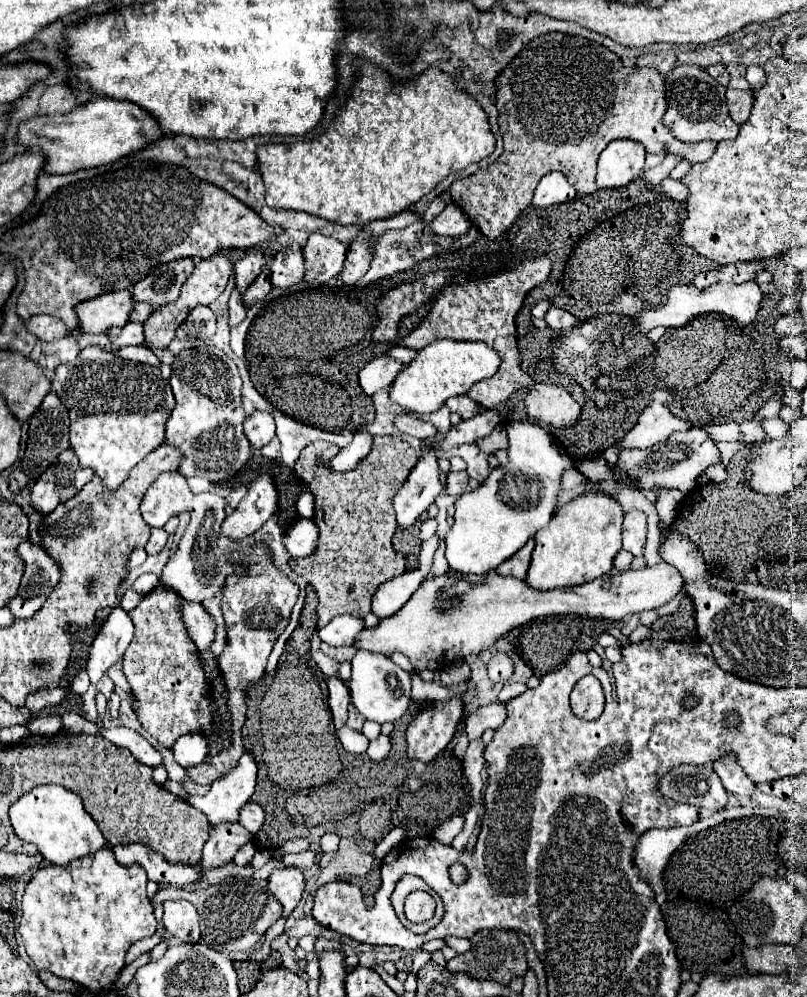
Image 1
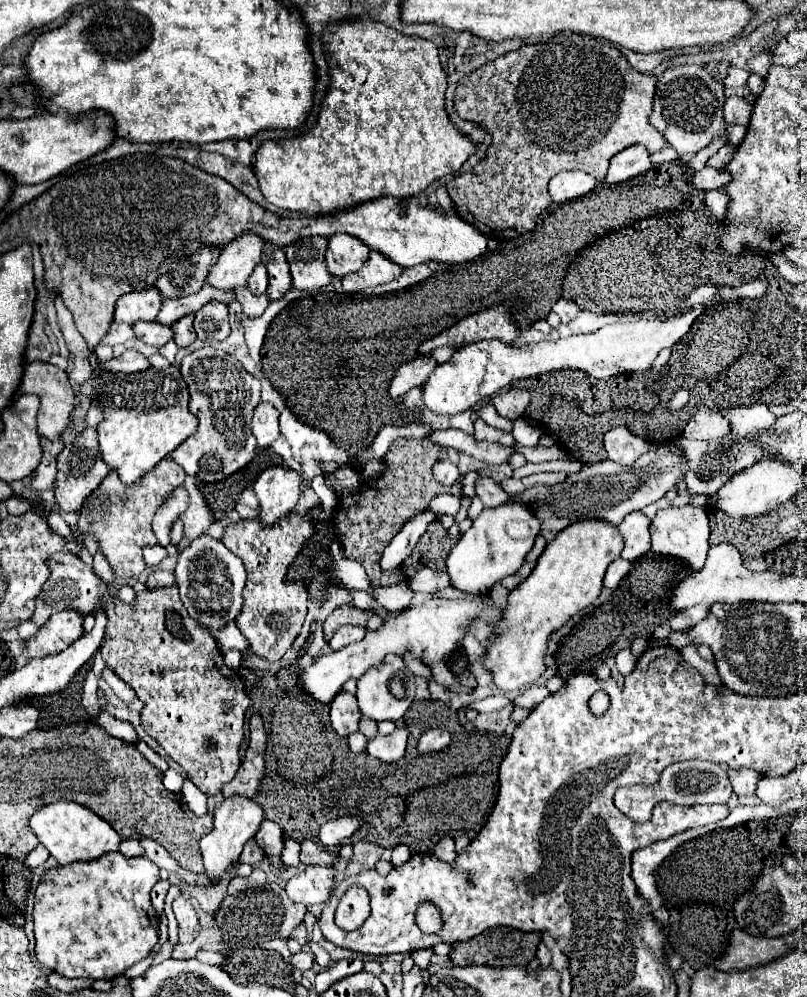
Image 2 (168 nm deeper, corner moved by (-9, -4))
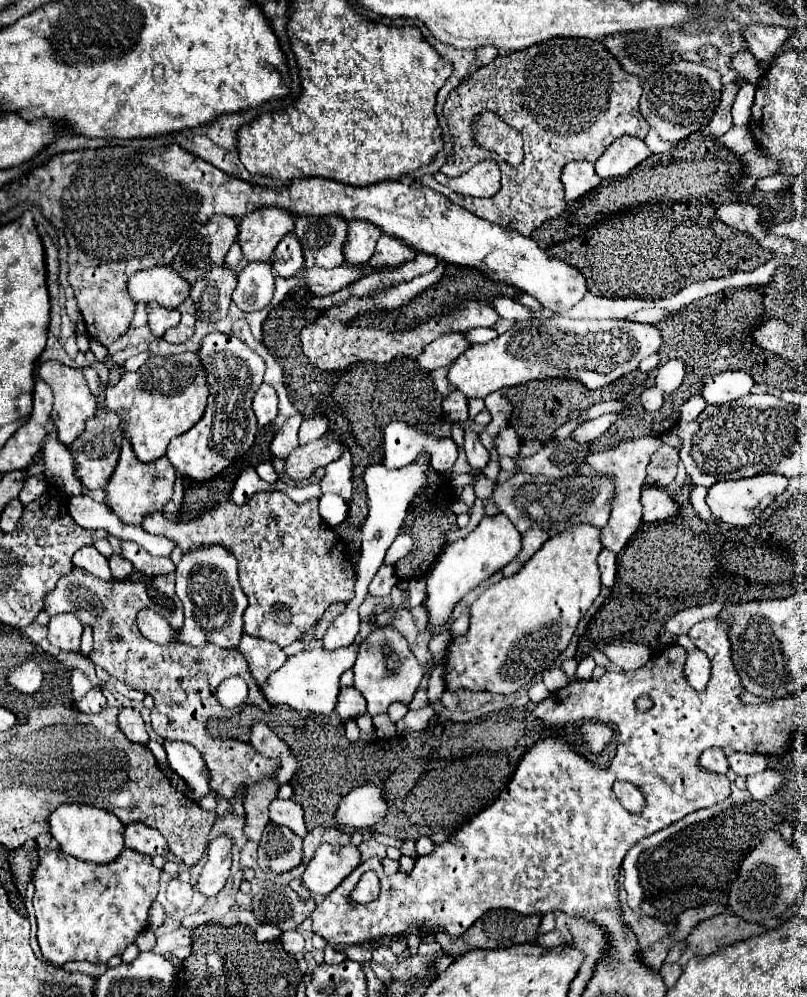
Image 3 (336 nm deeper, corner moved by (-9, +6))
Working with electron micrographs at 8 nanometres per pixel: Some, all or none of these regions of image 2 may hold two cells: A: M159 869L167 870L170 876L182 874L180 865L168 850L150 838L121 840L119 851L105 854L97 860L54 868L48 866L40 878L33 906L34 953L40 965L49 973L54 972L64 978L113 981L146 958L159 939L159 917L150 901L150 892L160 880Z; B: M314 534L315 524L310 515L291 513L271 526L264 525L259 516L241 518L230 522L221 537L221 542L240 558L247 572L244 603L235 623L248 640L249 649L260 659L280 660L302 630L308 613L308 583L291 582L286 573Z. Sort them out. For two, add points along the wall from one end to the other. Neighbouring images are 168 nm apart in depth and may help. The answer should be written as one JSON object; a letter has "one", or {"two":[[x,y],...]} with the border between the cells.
{"A":{"two":[[119,851],[125,856],[142,855],[149,859],[158,869]]},"B":"one"}

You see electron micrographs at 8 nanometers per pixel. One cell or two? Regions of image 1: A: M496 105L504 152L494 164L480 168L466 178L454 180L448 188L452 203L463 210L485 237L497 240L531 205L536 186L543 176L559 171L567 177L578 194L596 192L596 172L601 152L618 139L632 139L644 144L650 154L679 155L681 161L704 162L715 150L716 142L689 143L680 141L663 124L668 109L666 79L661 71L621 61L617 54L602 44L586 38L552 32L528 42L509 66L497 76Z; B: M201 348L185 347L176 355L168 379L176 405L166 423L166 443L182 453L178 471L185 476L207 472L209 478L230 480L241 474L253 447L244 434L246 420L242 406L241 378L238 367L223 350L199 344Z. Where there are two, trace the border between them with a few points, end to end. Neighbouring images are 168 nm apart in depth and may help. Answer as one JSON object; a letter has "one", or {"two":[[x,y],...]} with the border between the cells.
{"A":"one","B":"one"}

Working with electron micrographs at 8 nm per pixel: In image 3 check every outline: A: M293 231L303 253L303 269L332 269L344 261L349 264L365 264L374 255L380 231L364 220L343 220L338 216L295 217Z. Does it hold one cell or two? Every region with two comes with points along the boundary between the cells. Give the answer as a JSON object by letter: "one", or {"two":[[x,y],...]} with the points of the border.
{"A":{"two":[[347,221],[346,235],[341,250],[344,260]]}}

